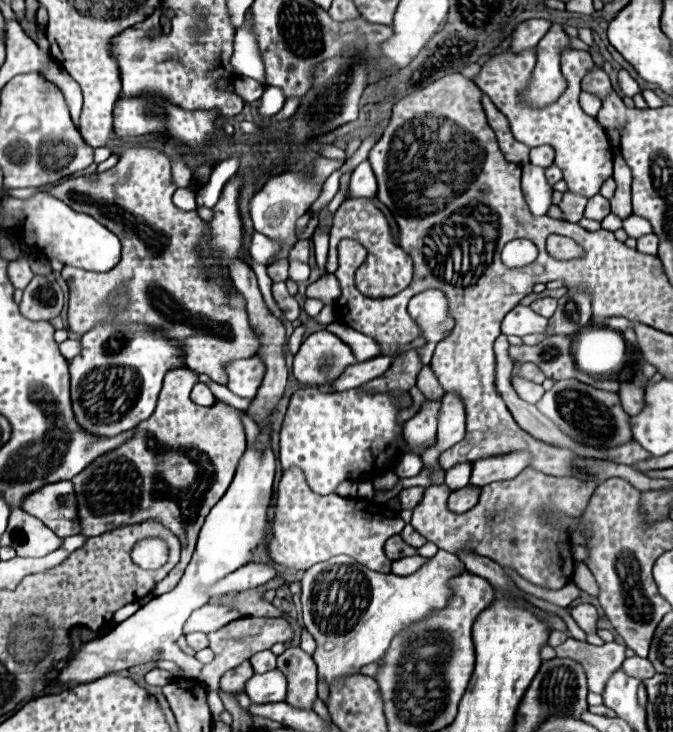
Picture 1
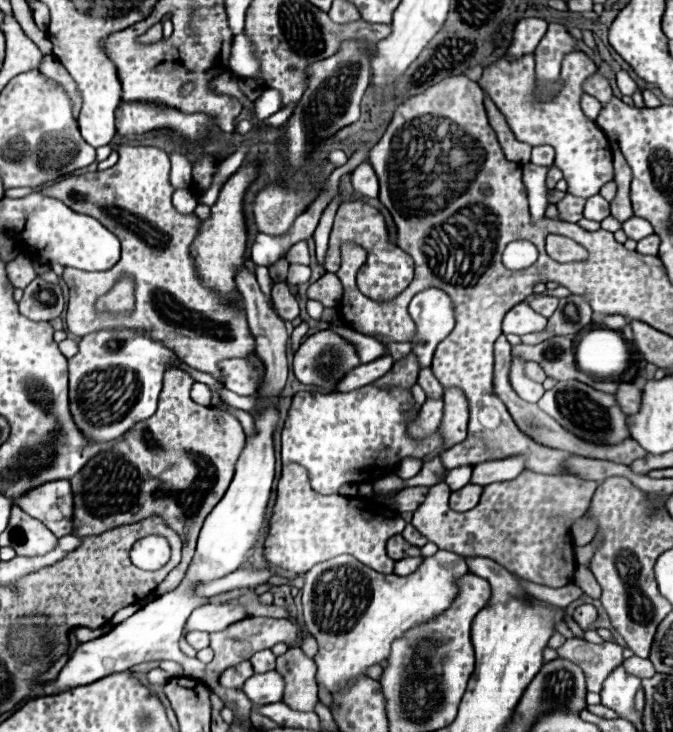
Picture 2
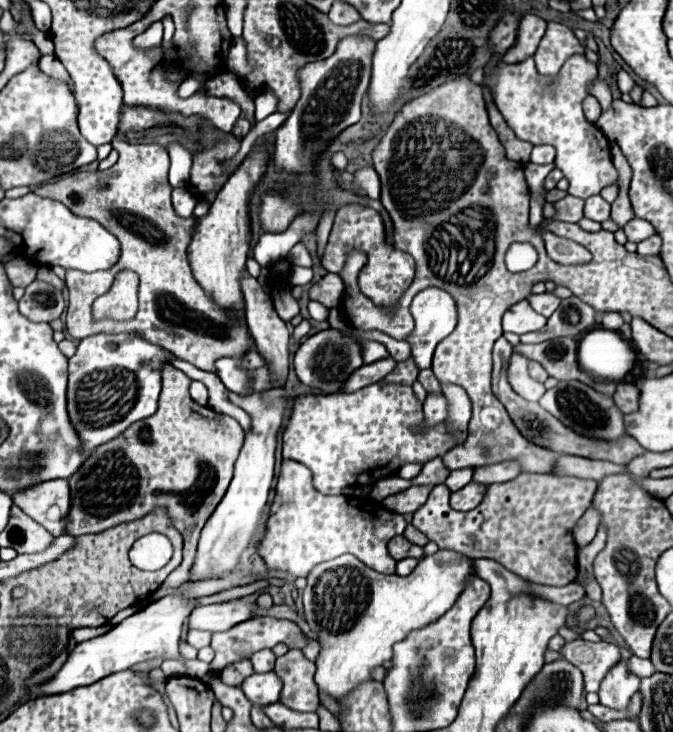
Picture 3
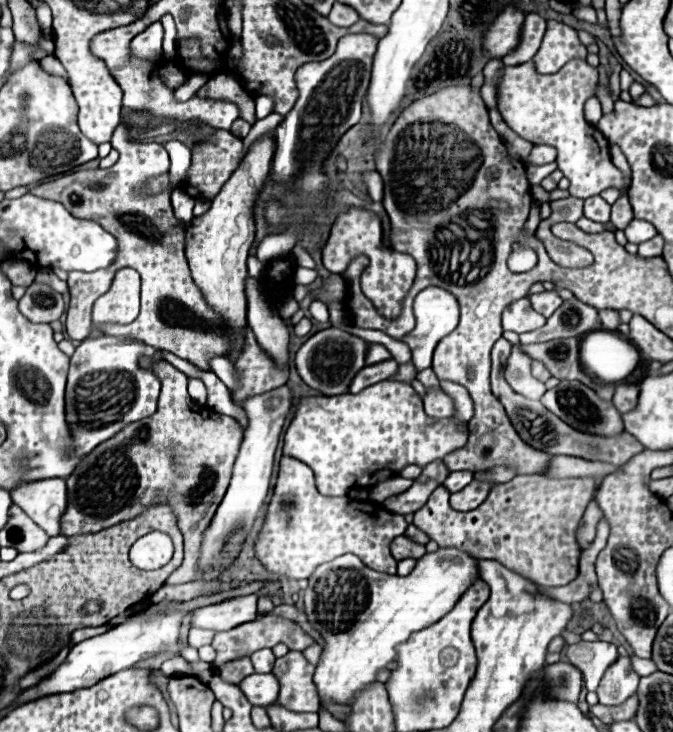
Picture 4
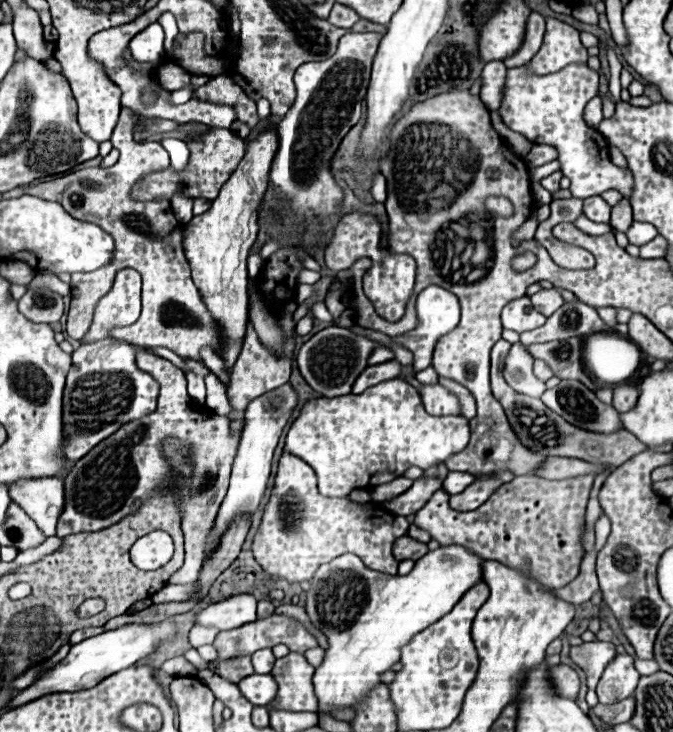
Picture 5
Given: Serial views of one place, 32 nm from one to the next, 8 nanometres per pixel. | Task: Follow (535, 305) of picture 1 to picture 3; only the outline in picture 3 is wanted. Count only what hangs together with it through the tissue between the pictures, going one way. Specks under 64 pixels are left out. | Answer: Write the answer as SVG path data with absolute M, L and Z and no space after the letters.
M544 292L544 294L532 294L528 300L530 300L530 306L532 306L538 314L542 314L542 316L546 316L546 318L550 318L552 312L560 306L560 298L554 296L554 294L548 294L548 292Z

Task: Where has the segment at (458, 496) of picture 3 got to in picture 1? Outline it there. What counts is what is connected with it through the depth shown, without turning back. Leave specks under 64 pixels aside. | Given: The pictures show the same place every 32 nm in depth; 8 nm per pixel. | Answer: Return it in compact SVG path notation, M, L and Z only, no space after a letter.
M466 486L462 490L454 490L448 498L448 510L456 514L464 514L478 504L478 492L474 486Z

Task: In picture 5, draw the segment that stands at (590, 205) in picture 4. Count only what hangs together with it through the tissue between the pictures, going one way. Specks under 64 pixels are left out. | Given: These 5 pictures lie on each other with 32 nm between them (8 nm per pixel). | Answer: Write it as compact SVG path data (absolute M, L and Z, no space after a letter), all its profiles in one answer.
M592 196L584 200L584 216L588 216L594 222L610 222L610 206L600 198L600 196Z

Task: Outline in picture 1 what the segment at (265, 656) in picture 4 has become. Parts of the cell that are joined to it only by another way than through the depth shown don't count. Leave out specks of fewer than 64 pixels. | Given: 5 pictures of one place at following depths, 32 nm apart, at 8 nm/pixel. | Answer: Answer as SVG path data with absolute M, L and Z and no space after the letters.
M262 650L250 658L250 664L256 674L264 674L276 668L276 656L270 650Z

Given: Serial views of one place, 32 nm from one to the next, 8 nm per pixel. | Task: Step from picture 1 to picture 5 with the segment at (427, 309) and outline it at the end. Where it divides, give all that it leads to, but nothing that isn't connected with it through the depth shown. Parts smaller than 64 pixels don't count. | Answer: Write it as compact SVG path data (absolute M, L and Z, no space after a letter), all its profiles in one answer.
M428 286L416 298L416 316L418 316L418 326L414 330L394 338L394 342L402 344L402 346L406 346L408 350L414 352L414 370L418 372L418 370L424 370L432 364L432 352L434 352L434 346L436 346L438 338L442 338L452 328L456 328L456 324L460 320L458 298L454 294L450 294L448 290L440 288L440 286Z

